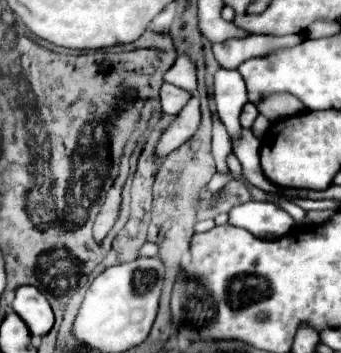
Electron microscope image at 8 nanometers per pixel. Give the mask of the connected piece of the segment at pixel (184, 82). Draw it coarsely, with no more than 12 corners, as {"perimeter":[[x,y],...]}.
{"perimeter":[[179,54],[163,76],[165,82],[191,94],[197,90],[195,66]]}

